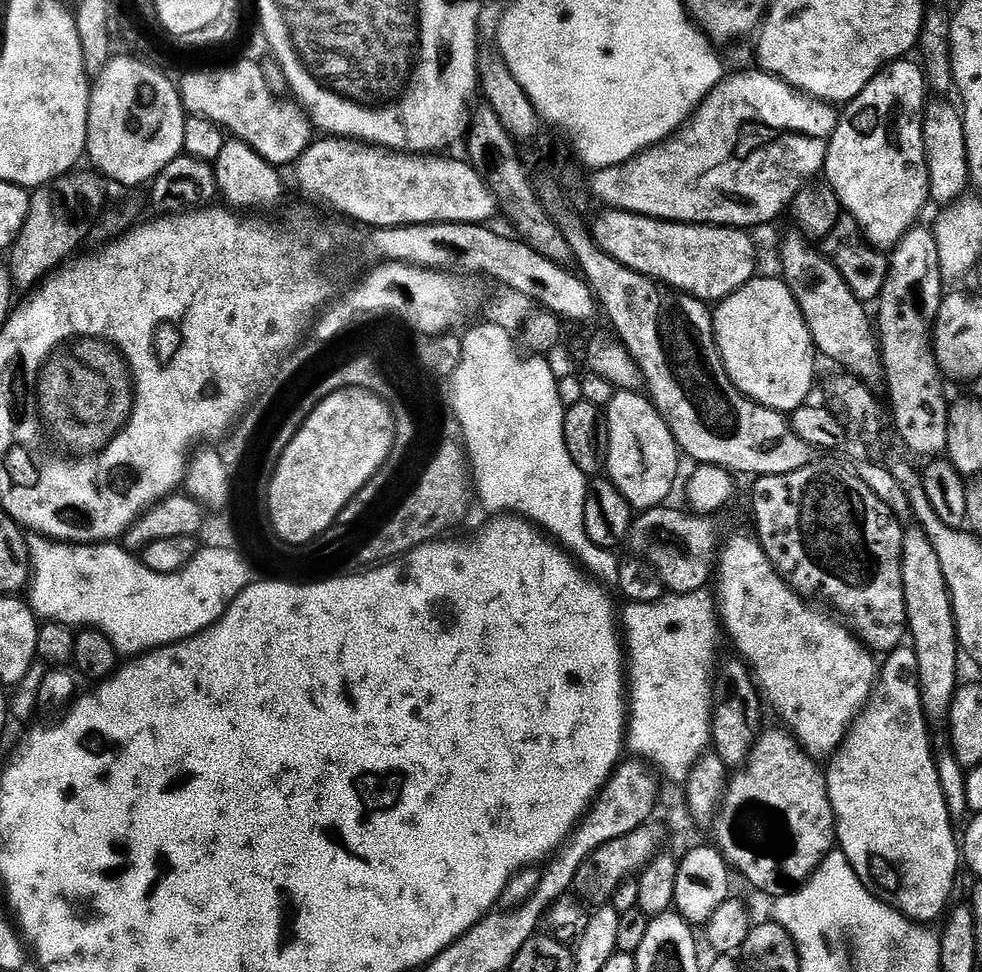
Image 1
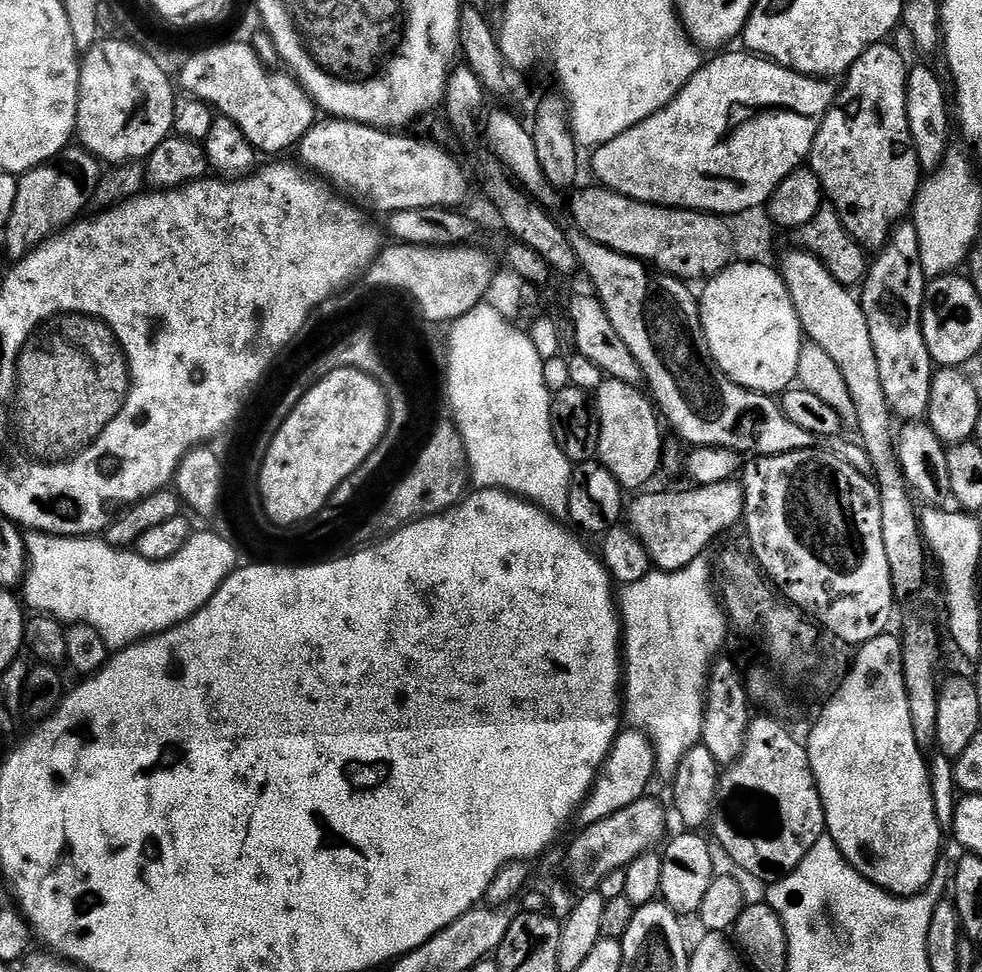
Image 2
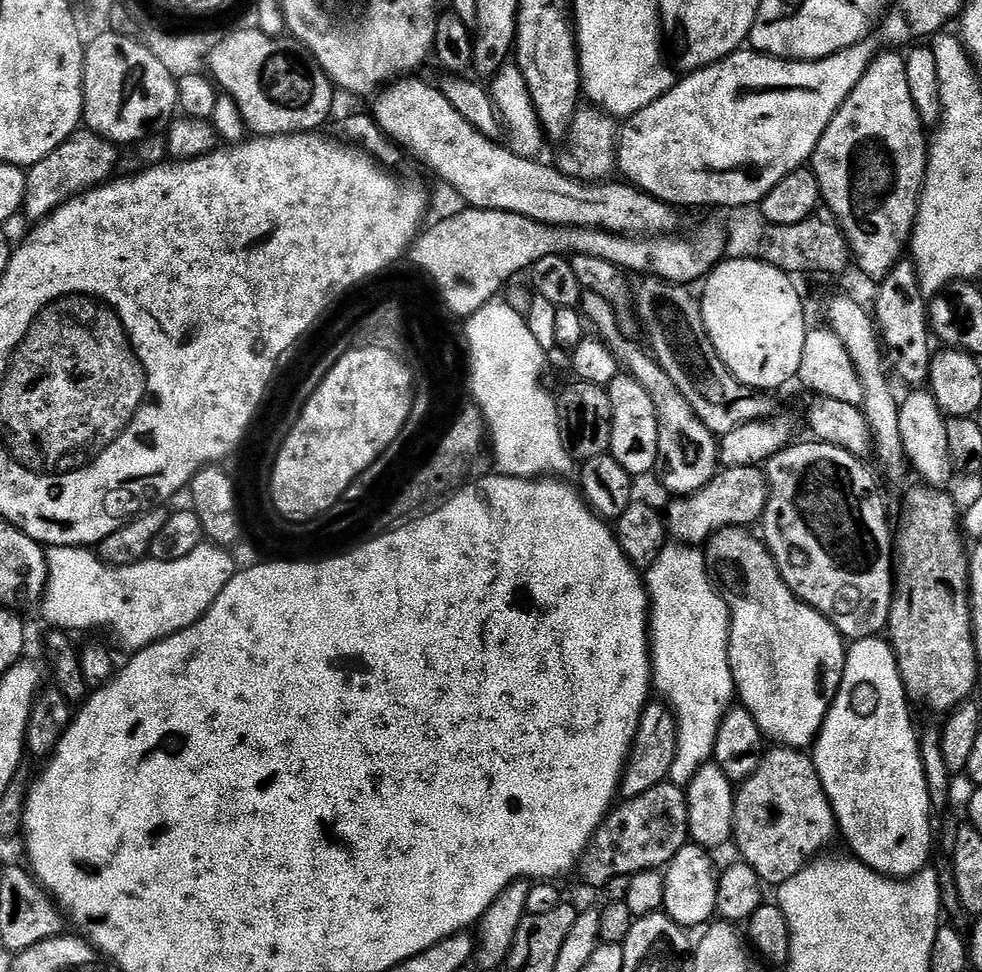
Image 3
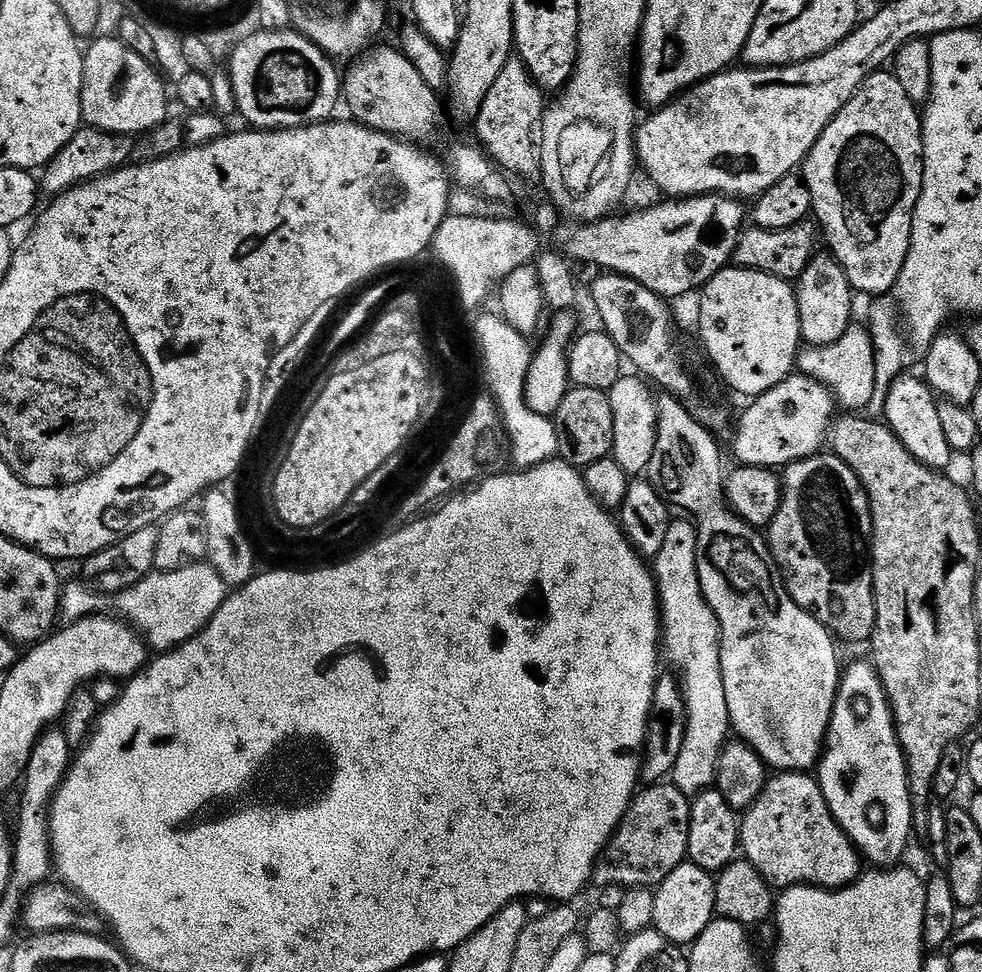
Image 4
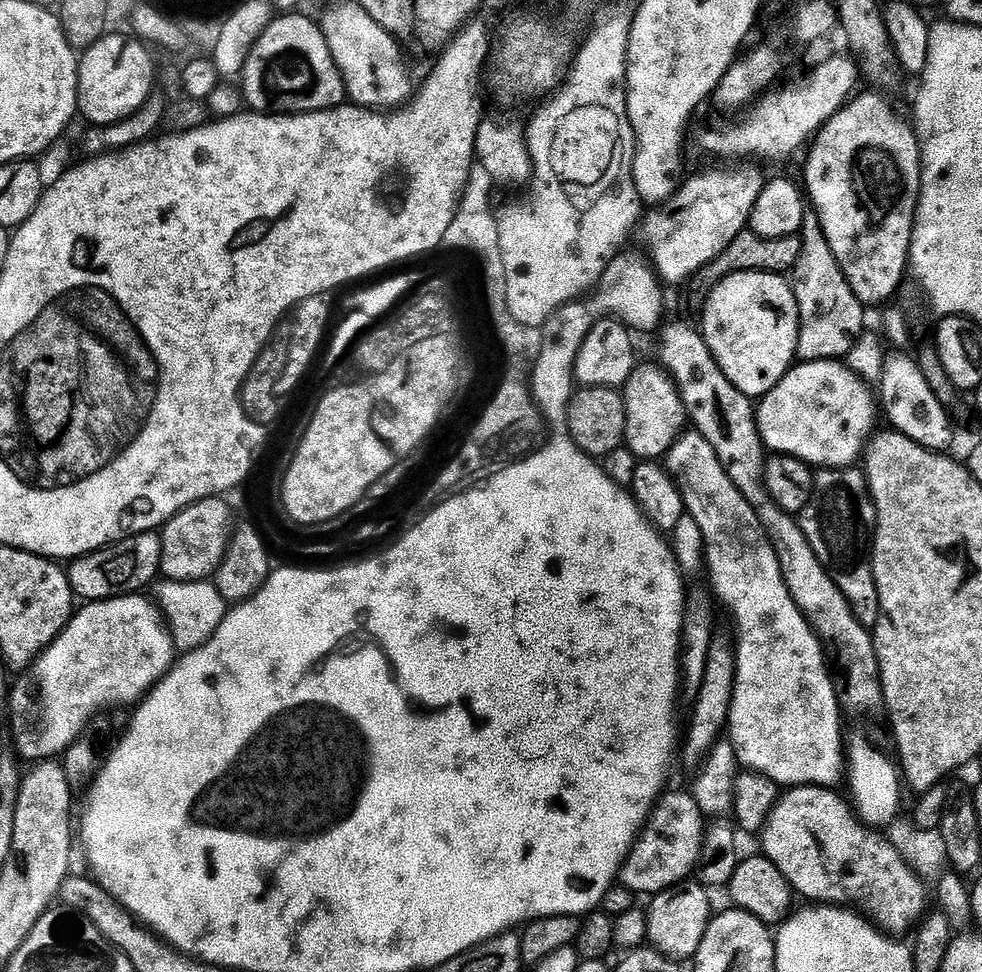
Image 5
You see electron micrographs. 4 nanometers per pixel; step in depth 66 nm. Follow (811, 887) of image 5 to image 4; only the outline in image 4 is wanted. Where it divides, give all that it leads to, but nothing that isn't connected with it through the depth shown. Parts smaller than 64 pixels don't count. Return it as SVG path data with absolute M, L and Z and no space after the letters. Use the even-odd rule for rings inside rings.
M782 772L773 775L764 785L763 794L743 813L740 825L740 842L743 859L760 871L773 889L783 890L798 884L811 884L817 888L846 888L861 875L862 857L852 839L832 817L826 798L815 775L802 772Z

